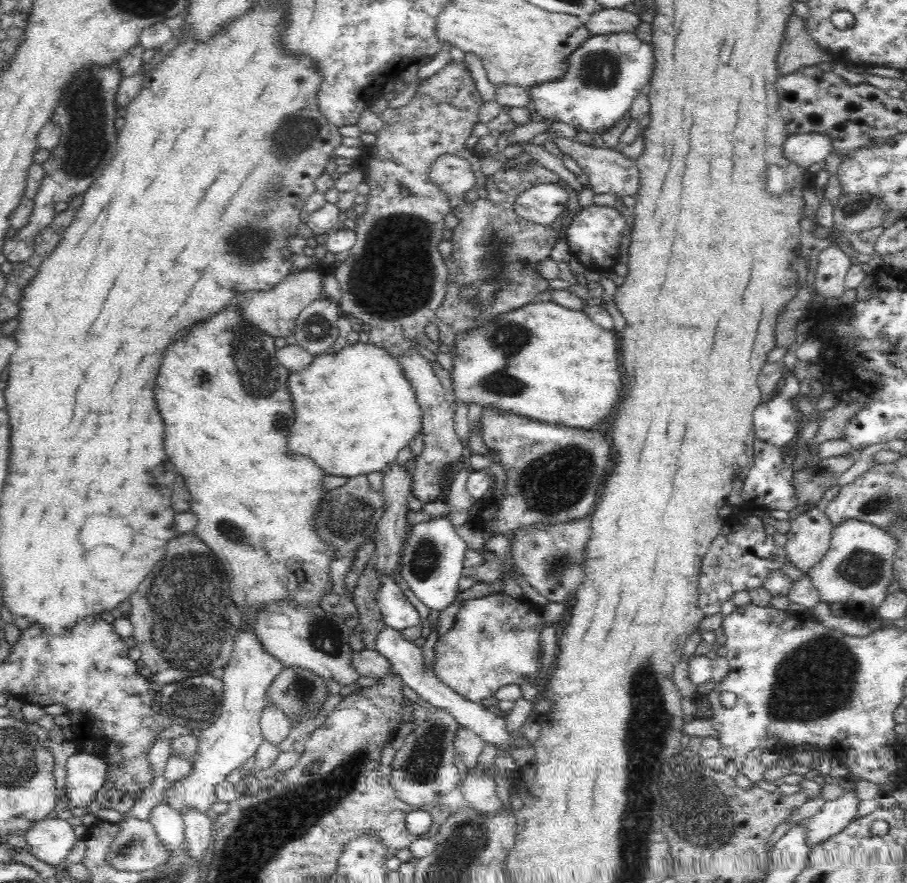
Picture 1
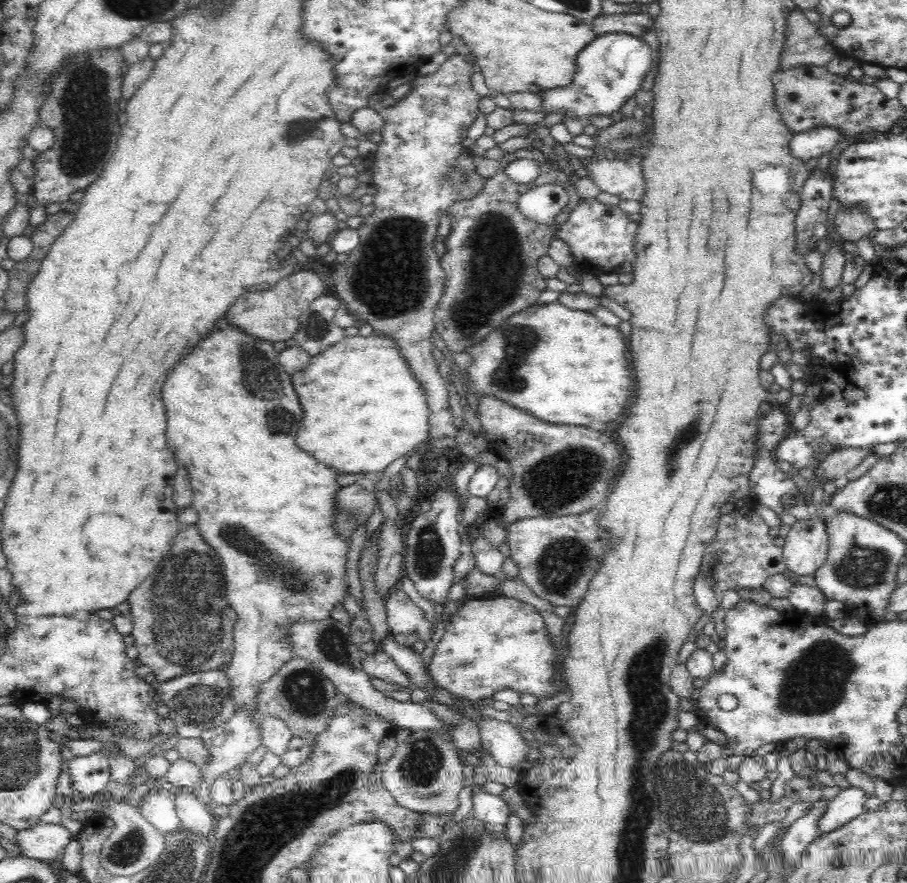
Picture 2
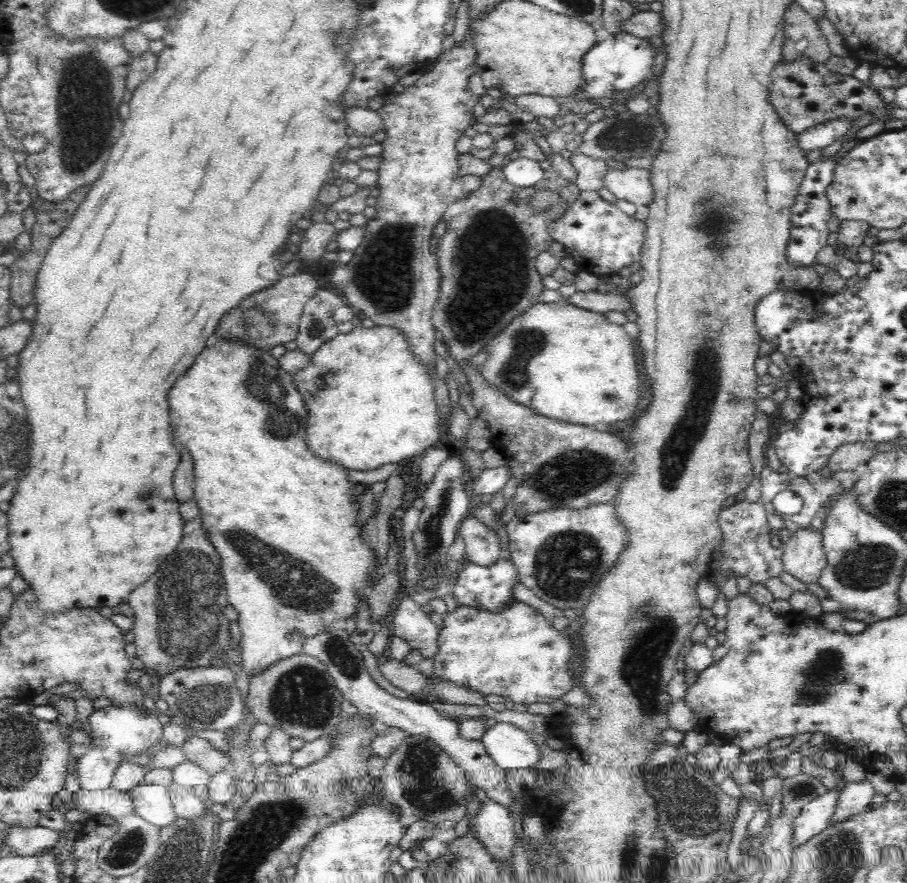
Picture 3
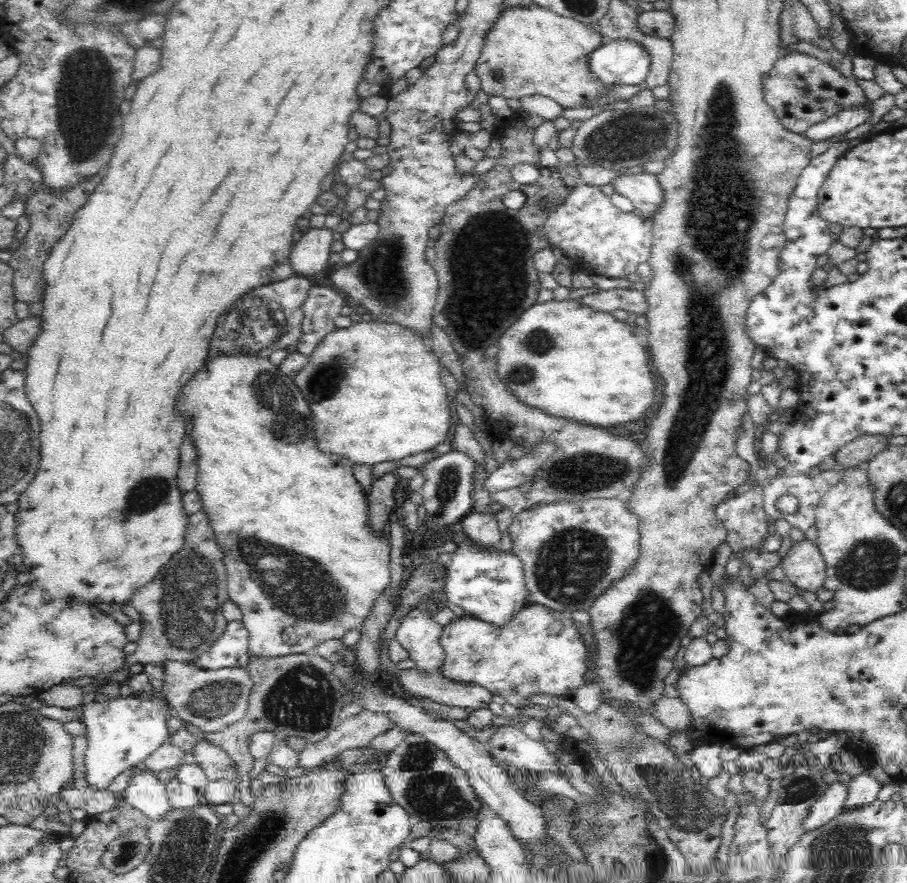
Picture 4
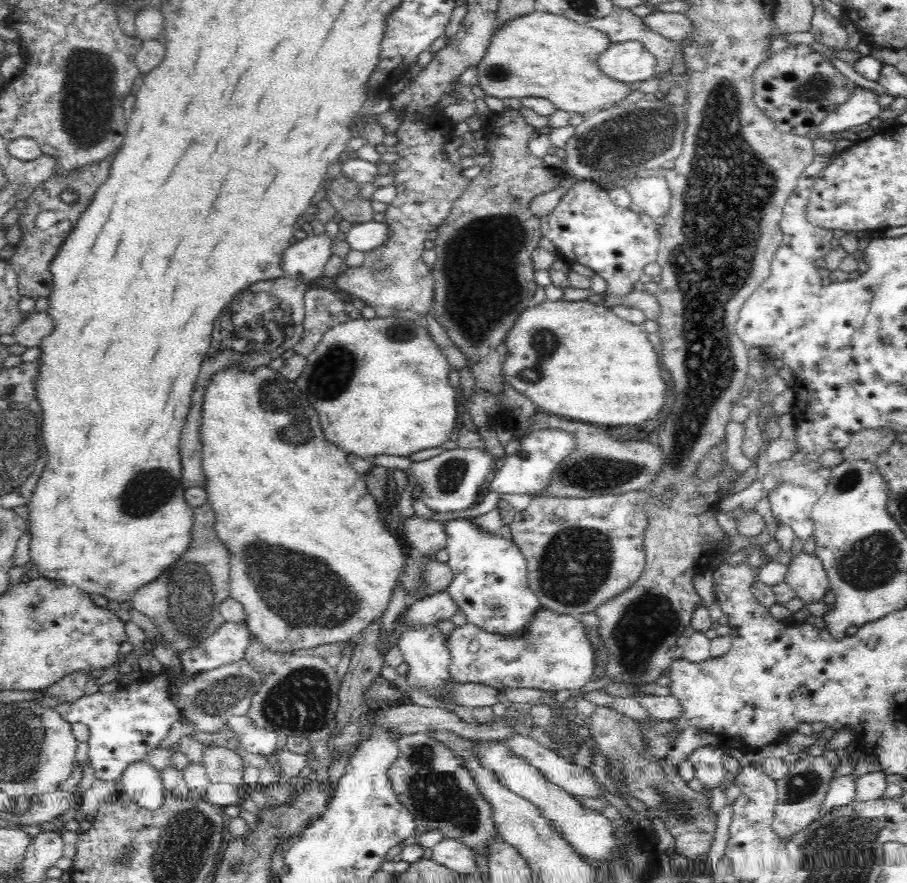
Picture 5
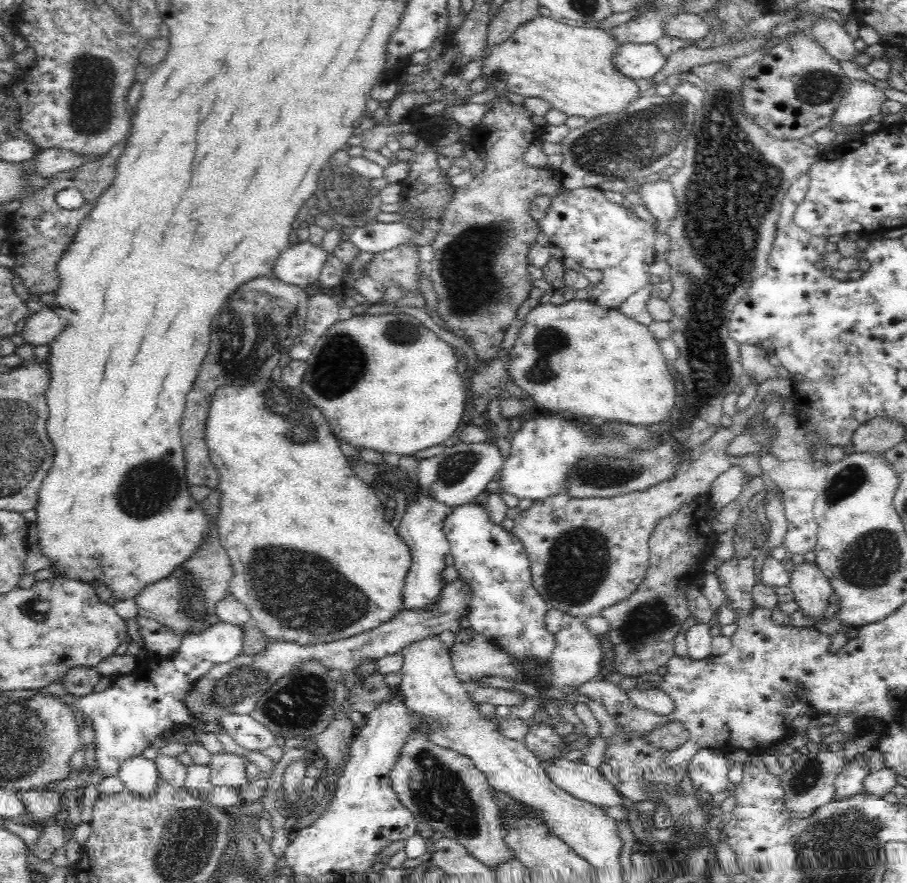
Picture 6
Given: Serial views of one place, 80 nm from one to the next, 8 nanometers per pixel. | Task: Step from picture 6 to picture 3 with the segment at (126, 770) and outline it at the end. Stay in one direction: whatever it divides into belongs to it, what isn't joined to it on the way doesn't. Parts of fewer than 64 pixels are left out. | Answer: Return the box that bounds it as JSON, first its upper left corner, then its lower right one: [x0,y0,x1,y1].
[128,783,177,826]

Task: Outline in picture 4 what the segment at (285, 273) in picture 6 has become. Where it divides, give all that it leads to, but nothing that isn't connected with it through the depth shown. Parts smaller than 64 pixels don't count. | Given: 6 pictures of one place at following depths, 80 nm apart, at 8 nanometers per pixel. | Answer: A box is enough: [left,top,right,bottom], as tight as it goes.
[289,227,337,277]

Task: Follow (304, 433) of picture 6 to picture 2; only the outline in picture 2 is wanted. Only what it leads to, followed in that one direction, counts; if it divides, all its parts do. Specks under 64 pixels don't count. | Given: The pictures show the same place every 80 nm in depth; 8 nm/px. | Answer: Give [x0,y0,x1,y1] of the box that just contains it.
[162,320,351,783]

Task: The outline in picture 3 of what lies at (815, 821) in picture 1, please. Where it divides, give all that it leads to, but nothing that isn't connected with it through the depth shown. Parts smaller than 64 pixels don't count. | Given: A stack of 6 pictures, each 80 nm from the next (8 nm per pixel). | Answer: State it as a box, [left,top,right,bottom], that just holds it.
[829,778,876,824]

